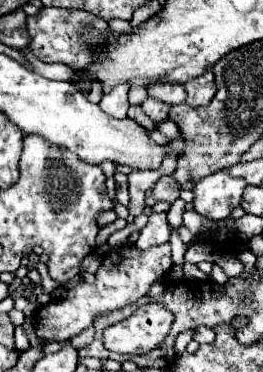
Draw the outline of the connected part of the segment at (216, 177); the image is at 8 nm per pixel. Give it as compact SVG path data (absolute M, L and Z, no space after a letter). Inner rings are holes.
M228 169L216 171L210 177L204 177L194 187L194 209L212 219L224 219L240 205L246 181L242 177L228 175Z

